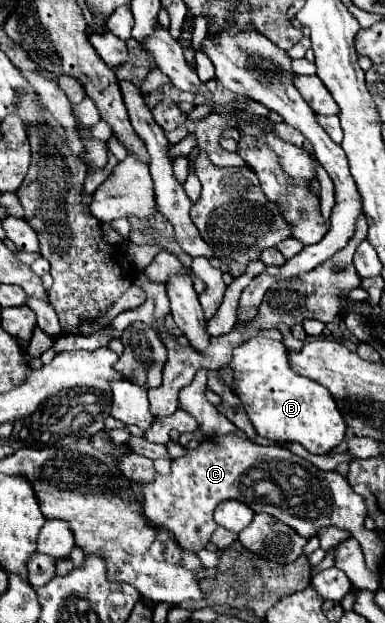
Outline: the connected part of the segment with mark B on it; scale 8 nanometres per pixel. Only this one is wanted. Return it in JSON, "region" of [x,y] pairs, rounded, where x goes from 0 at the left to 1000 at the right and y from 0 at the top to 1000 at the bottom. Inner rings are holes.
{"region":[[[678,538],[652,541],[636,551],[626,551],[621,557],[610,557],[595,589],[605,592],[600,624],[626,640],[626,650],[631,650],[642,669],[652,673],[668,698],[704,705],[704,708],[771,708],[813,730],[855,730],[896,705],[901,682],[896,682],[870,644],[860,640],[855,628],[839,618],[829,618],[823,612],[771,602],[751,592],[745,563],[730,547],[709,547],[709,544],[694,544]]]}

